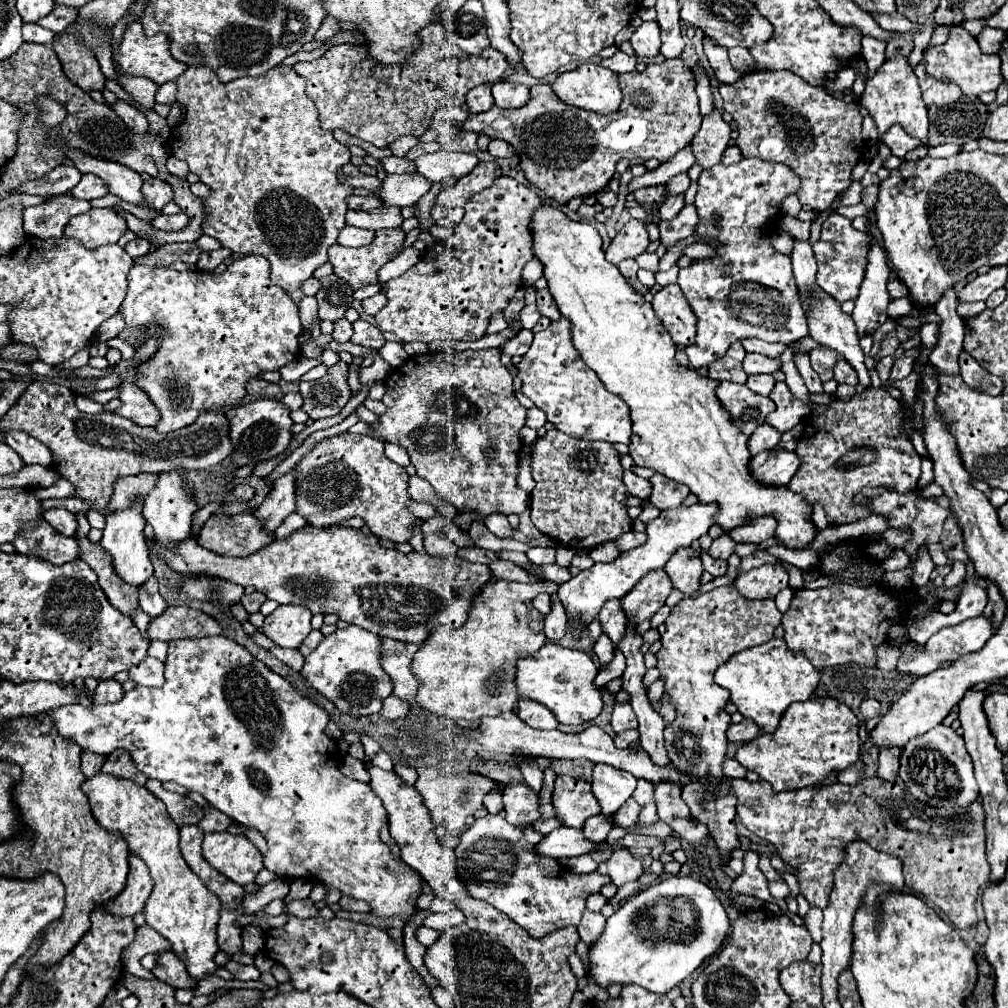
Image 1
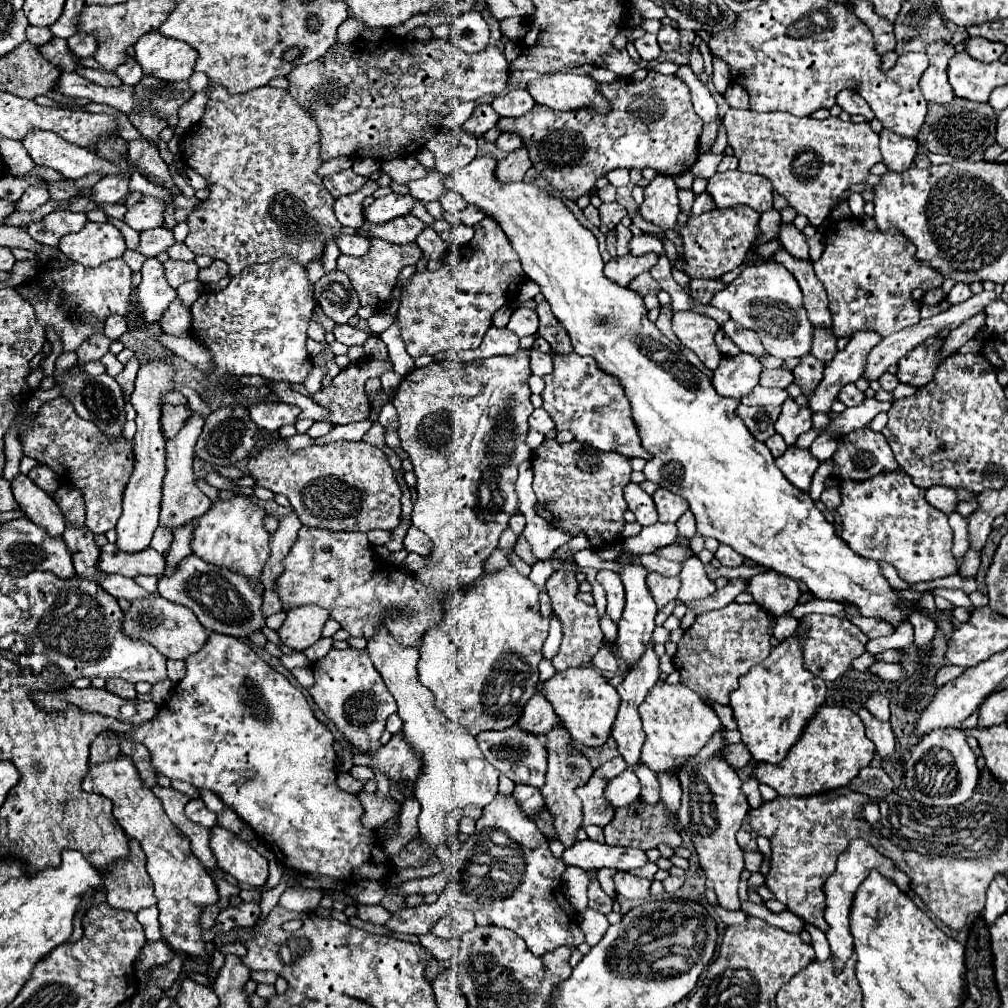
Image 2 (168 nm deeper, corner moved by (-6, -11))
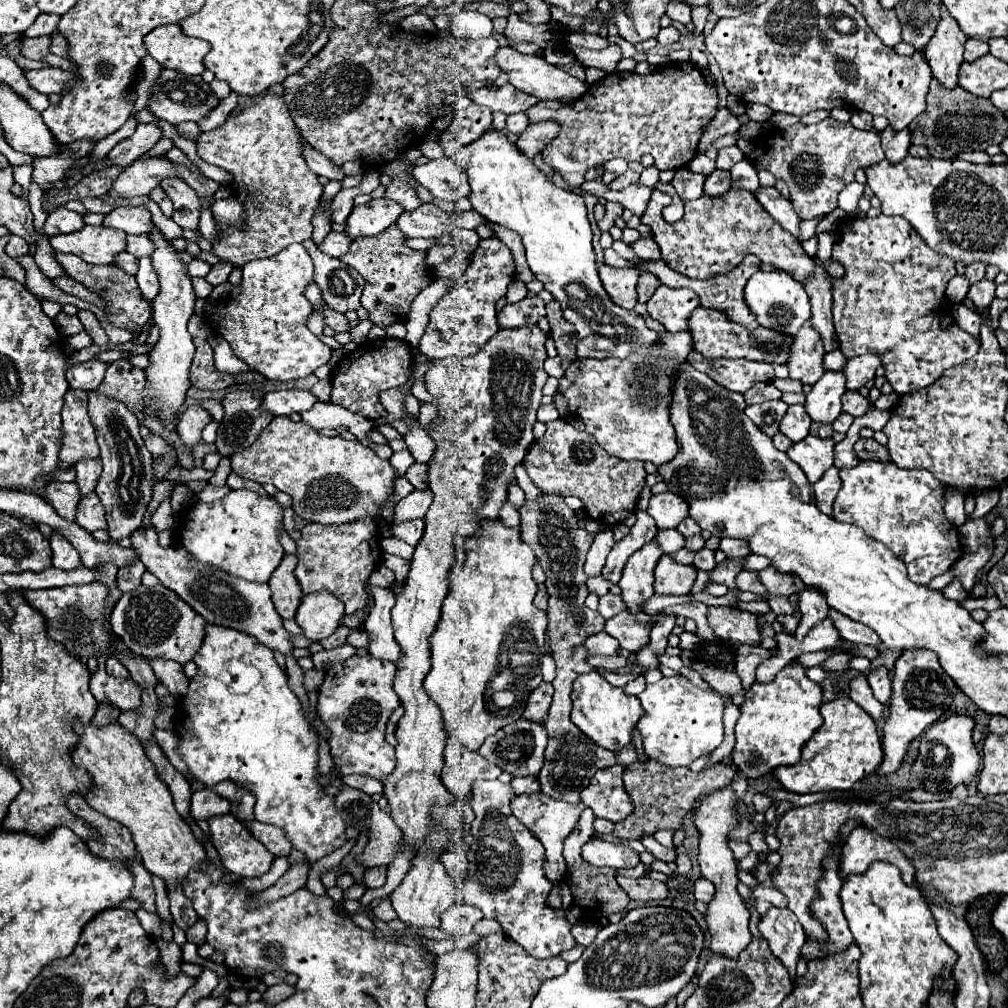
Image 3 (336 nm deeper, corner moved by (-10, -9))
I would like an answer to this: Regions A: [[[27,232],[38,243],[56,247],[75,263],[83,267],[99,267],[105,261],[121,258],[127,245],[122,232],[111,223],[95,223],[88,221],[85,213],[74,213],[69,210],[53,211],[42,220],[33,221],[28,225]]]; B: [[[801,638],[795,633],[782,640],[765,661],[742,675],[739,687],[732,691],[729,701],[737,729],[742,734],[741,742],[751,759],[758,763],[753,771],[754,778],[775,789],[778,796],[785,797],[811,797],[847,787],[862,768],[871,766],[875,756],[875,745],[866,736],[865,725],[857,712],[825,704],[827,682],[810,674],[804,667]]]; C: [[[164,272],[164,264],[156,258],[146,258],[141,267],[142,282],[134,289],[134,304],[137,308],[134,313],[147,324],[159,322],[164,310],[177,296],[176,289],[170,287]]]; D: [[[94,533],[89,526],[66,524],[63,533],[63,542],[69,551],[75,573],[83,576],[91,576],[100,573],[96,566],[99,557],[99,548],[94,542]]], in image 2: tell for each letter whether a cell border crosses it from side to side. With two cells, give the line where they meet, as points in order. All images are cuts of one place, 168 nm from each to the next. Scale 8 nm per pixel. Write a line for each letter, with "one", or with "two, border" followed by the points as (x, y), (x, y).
A: two, border (87, 220), (76, 232), (67, 233), (57, 243), (57, 247)
B: two, border (824, 704), (805, 725), (785, 758), (779, 763), (758, 764)
C: one
D: one

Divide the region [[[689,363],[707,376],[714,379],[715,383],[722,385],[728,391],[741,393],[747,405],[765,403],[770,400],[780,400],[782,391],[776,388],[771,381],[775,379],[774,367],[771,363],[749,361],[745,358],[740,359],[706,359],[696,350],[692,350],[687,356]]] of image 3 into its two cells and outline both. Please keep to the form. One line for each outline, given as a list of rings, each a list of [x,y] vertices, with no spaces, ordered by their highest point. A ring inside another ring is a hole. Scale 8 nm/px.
[[[692,350],[687,356],[689,363],[701,371],[701,373],[706,373],[707,376],[714,379],[715,383],[722,385],[728,391],[733,391],[736,393],[746,393],[750,387],[758,382],[771,382],[775,379],[774,367],[771,363],[763,363],[758,361],[749,361],[745,358],[740,359],[706,359],[702,357],[696,350]]]
[[[758,382],[743,393],[743,396],[747,405],[754,405],[770,400],[780,400],[782,393],[771,382]]]

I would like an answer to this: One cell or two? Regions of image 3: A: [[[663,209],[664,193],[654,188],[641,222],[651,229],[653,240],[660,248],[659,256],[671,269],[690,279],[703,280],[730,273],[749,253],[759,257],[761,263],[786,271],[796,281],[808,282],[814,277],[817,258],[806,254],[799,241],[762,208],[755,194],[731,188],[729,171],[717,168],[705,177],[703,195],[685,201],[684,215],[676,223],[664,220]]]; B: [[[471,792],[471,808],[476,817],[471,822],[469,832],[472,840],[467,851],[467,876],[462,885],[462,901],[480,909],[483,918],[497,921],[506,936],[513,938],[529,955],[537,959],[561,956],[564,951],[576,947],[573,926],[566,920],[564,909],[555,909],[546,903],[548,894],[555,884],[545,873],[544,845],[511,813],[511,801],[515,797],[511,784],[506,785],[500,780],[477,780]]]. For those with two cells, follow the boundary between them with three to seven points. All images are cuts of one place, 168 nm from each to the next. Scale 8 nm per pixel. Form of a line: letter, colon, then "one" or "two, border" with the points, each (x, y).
A: two, border (731, 188), (721, 196), (713, 197), (703, 194)
B: one

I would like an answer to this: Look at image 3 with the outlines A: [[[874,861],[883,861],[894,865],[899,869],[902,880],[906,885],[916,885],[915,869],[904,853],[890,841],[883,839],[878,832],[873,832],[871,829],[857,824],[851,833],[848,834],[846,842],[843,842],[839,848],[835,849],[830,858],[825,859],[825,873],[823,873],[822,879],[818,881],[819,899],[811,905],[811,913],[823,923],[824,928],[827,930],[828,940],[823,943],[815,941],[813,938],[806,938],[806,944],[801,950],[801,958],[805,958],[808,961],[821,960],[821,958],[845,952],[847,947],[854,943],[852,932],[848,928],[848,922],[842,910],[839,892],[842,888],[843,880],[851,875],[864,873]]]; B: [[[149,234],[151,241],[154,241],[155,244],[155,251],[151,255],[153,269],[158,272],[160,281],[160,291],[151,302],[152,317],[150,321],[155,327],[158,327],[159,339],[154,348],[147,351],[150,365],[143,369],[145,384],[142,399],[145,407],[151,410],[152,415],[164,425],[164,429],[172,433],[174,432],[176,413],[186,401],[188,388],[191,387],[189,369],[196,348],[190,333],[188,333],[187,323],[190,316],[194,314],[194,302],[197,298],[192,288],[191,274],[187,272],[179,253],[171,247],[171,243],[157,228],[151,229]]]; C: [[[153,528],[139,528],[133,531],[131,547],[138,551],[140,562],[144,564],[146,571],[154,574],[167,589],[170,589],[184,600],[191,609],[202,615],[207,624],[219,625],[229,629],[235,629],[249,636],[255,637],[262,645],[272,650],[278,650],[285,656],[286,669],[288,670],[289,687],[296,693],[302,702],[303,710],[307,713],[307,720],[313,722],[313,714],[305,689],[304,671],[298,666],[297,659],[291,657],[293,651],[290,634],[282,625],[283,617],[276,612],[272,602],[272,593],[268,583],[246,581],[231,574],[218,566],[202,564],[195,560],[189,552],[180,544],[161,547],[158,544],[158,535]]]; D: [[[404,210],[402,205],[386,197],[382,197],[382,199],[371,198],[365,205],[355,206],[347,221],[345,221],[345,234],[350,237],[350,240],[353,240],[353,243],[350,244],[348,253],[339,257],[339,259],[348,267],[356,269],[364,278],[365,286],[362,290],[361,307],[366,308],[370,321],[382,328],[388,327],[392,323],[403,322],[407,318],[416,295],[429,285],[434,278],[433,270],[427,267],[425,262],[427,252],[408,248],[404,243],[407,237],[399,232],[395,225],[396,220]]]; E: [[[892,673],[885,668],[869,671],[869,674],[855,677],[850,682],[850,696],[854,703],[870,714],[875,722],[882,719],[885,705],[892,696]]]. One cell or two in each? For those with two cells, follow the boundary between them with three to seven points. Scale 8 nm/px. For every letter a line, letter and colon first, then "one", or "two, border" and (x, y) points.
A: two, border (840, 847), (838, 876), (842, 880)
B: one
C: one
D: two, border (394, 224), (377, 234), (363, 235), (353, 240)
E: two, border (866, 675), (865, 677), (873, 696), (884, 705)

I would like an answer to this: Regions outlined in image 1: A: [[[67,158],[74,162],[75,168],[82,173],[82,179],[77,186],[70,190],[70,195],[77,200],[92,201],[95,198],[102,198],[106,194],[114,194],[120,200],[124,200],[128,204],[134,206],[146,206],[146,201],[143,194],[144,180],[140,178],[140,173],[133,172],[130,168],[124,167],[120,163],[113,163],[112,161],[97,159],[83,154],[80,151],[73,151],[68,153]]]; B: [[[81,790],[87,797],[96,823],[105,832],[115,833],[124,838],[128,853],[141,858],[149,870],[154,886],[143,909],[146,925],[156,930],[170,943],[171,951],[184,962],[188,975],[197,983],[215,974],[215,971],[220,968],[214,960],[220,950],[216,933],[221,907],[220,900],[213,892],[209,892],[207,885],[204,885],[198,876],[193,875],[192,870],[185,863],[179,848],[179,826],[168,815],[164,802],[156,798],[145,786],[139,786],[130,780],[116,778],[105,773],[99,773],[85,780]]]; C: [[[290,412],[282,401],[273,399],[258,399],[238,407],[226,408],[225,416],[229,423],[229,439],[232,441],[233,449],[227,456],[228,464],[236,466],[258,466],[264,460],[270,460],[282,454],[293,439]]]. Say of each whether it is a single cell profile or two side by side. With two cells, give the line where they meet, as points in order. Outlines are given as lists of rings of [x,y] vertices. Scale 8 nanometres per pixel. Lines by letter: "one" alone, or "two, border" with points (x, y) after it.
A: two, border (82, 173), (95, 173), (109, 192)
B: one
C: one

